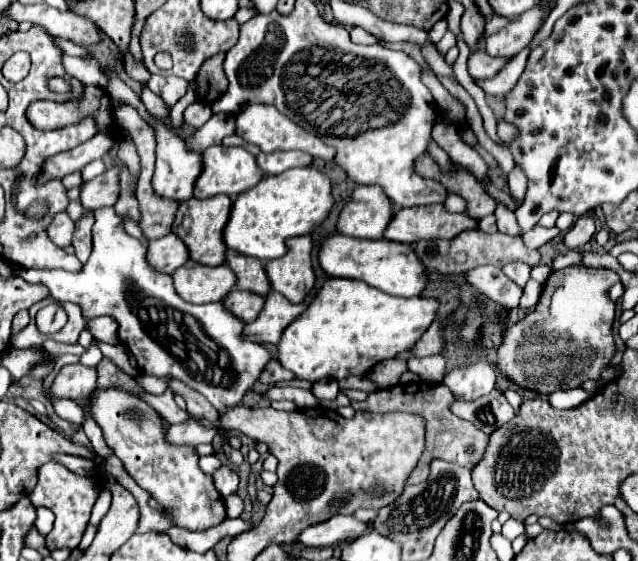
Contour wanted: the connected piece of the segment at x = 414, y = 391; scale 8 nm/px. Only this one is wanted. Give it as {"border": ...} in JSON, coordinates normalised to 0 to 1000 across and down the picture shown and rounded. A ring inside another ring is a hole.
{"border":[[[654,681],[654,684],[622,684],[622,688],[613,688],[613,692],[582,699],[575,706],[575,713],[550,717],[550,724],[556,731],[578,731],[578,734],[594,734],[594,738],[603,738],[603,734],[635,734],[635,738],[654,734],[654,738],[663,742],[663,749],[666,749],[666,802],[663,802],[657,827],[650,831],[650,838],[644,845],[647,863],[657,863],[669,852],[676,820],[691,816],[691,820],[713,824],[713,827],[738,834],[757,813],[757,802],[763,795],[763,774],[757,774],[745,759],[738,759],[738,752],[710,742],[707,731],[704,731],[707,717],[710,717],[710,702],[701,695],[697,684]]]}

